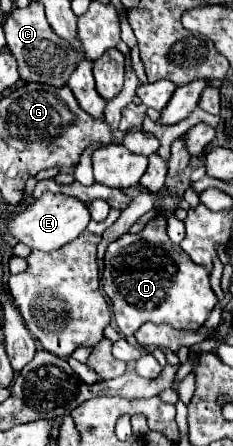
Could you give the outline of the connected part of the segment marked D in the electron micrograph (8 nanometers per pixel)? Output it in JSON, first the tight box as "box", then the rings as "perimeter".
{"box":[103,215,215,337],"perimeter":[[[159,215],[139,235],[123,235],[107,247],[103,289],[113,305],[119,331],[125,337],[147,321],[173,321],[175,329],[197,331],[215,307],[215,293],[209,287],[207,269],[193,263],[185,253],[173,253],[167,235],[167,221]]]}

